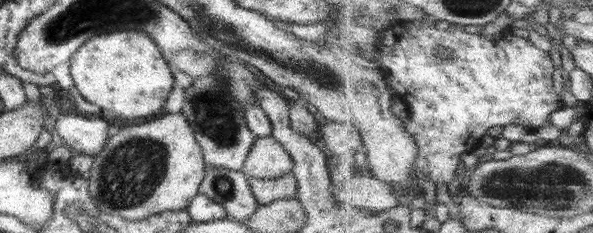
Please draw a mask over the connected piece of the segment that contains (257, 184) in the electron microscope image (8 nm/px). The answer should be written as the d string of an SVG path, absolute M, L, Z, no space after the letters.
M292 173L271 180L249 177L246 181L258 205L269 204L277 199L297 197L297 181Z

